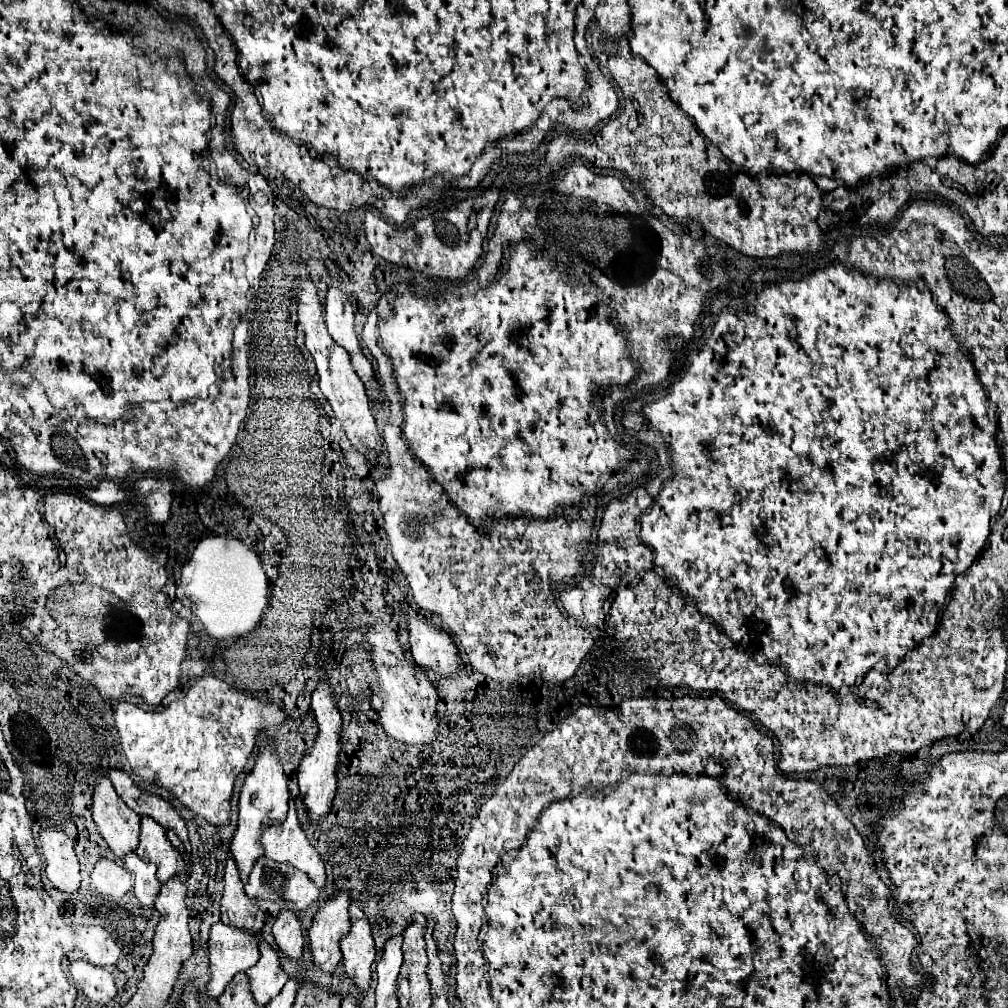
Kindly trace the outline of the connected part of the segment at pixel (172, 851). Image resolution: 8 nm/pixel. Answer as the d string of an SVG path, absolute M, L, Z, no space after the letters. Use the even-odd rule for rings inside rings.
M142 818L140 844L138 844L136 854L144 862L154 862L158 866L156 876L162 884L174 876L186 882L186 862L182 854L170 844L166 830L160 824L156 824L156 820Z

